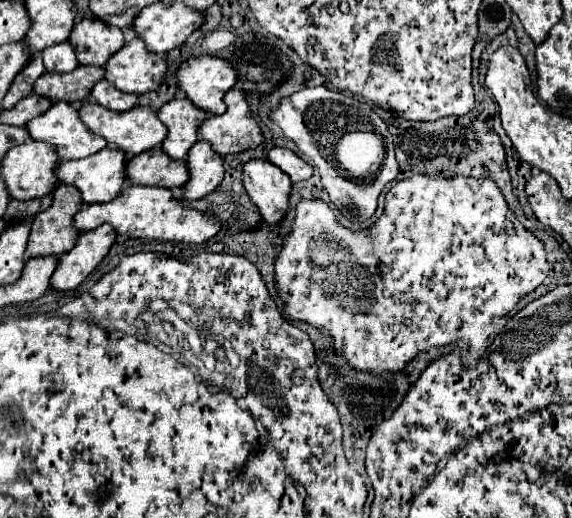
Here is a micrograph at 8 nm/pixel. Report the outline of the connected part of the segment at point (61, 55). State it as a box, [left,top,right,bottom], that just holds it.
[42,42,78,72]

